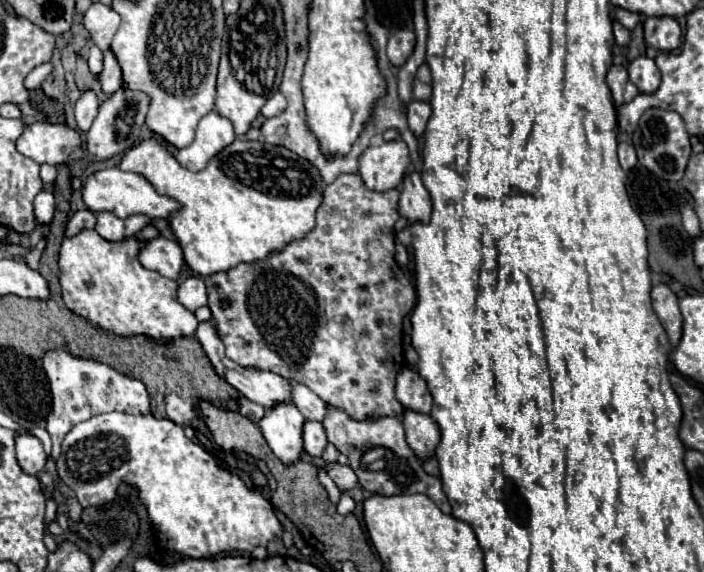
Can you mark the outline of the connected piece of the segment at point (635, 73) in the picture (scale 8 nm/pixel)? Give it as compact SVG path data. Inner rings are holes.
M639 56L635 58L629 66L629 78L631 82L641 90L641 92L655 92L659 88L661 76L659 76L659 68L655 66L655 60L649 56Z

